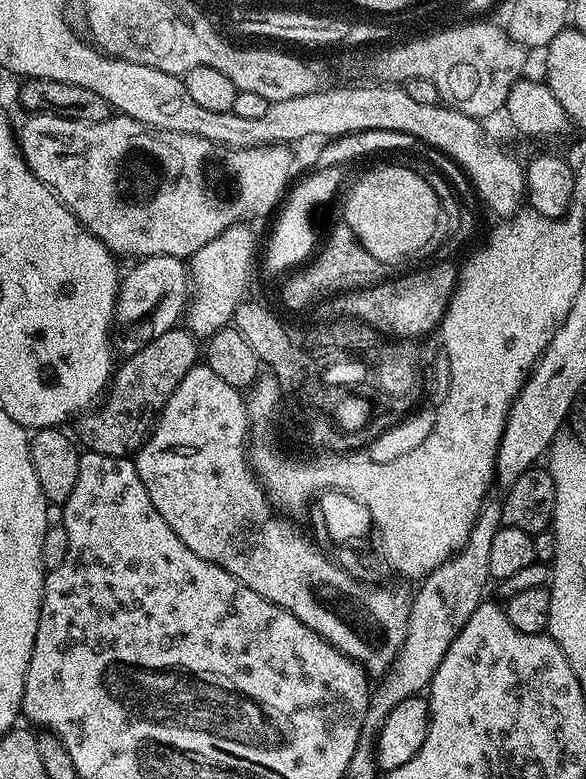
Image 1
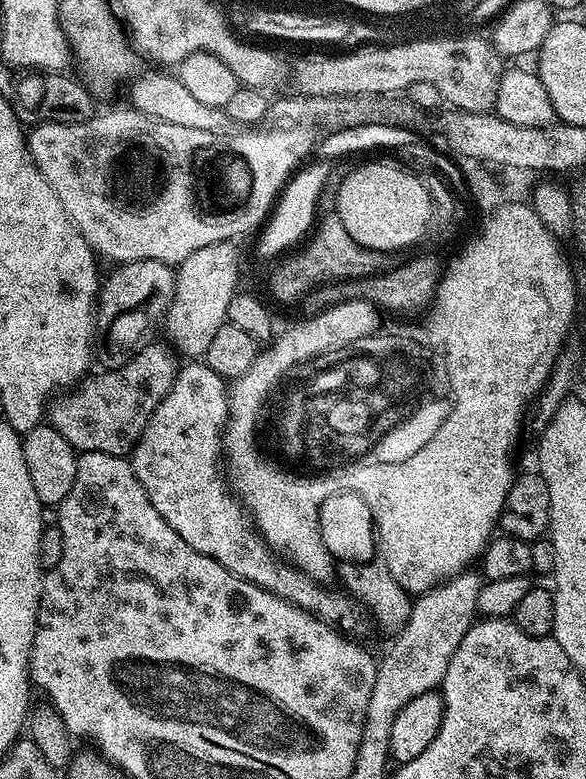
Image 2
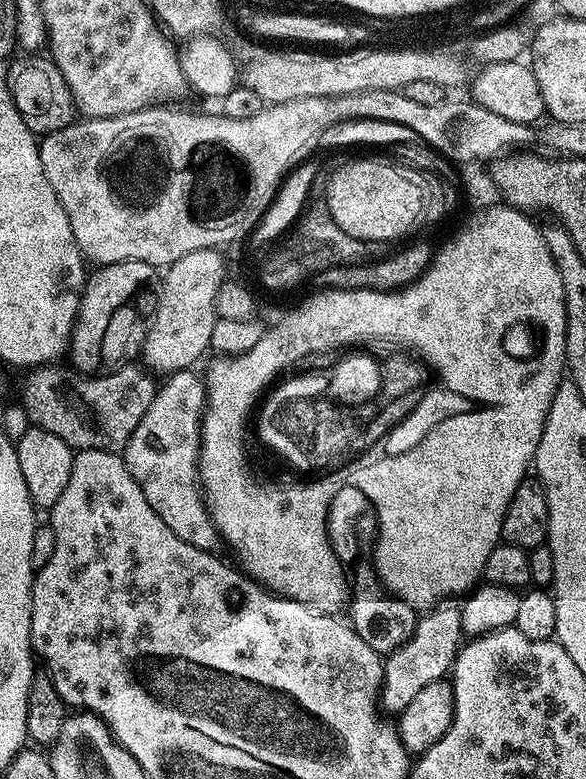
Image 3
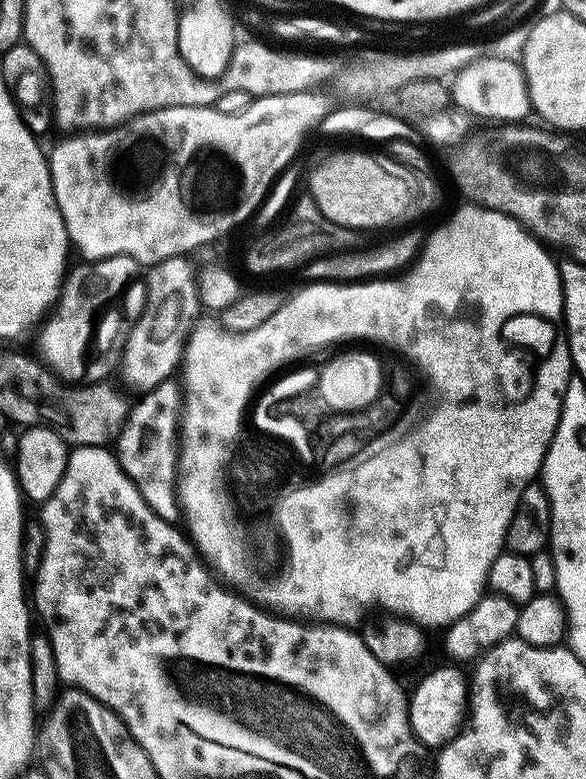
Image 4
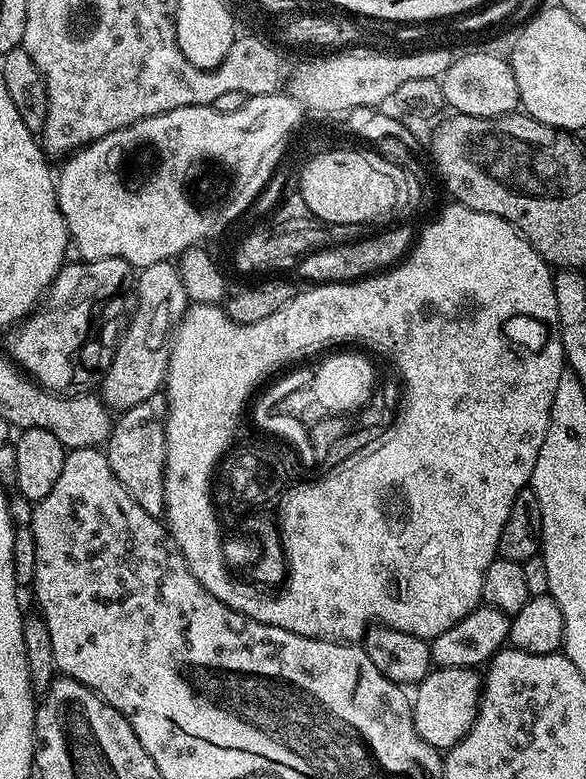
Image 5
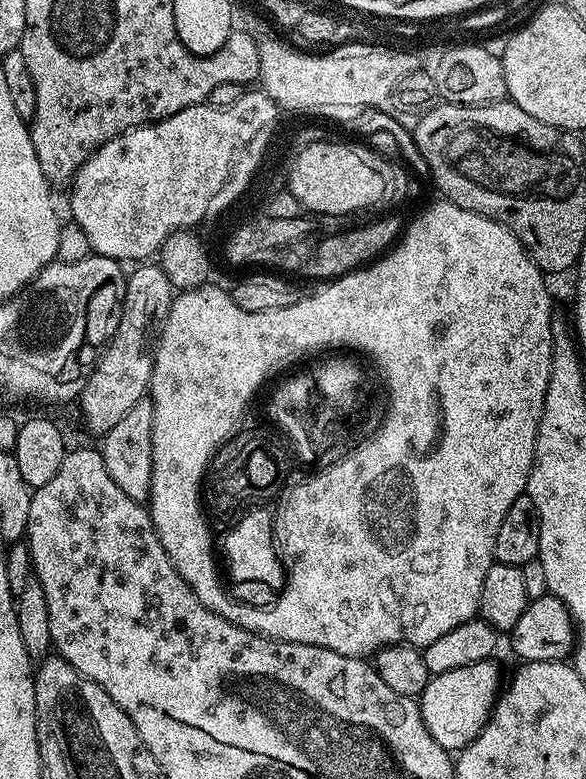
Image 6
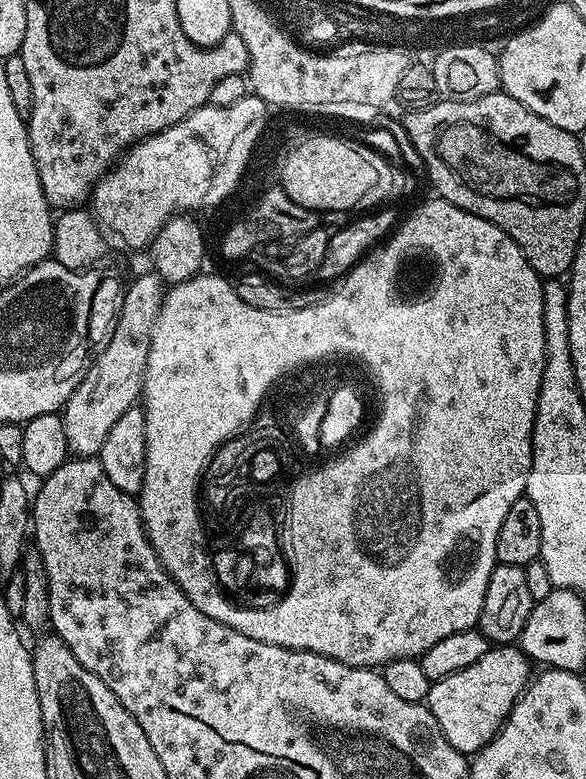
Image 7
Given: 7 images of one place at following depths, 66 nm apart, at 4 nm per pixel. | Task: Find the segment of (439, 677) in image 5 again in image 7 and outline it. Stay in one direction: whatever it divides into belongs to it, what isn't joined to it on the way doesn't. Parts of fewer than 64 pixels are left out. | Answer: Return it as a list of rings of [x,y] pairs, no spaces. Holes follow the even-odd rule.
[[[492,646],[478,662],[466,666],[466,670],[435,681],[428,691],[426,703],[446,742],[465,754],[482,751],[506,722],[514,702],[528,687],[533,672],[533,665],[519,647]]]

